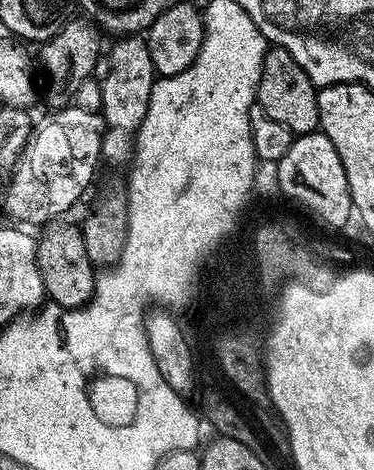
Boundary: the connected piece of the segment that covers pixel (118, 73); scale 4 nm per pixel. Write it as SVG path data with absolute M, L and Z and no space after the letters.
M126 35L126 36L120 37L119 39L116 39L114 42L116 42L116 43L112 46L110 52L109 52L109 49L107 52L107 62L108 62L108 58L109 58L109 64L107 66L108 72L107 72L105 78L102 77L102 80L101 80L101 91L103 92L103 104L101 105L100 111L102 113L102 116L105 120L105 125L107 127L105 134L102 138L102 157L106 161L108 159L113 161L110 163L121 164L121 163L117 163L117 162L128 163L130 161L130 158L132 157L132 151L135 146L134 133L136 133L138 127L141 126L143 116L146 115L147 104L150 102L151 88L153 87L153 83L155 83L155 81L157 79L157 73L154 68L154 62L151 60L151 54L150 54L150 50L149 50L149 46L148 46L148 41L144 37L141 37L140 35Z

